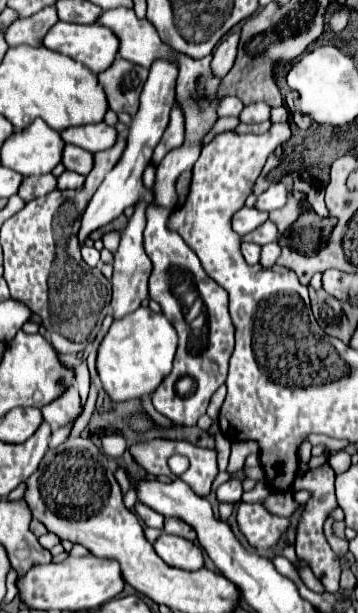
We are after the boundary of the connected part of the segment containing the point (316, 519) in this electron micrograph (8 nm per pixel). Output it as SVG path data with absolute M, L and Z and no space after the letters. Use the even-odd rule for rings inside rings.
M322 464L314 470L308 470L302 478L296 478L294 482L296 490L310 490L312 498L308 500L304 512L302 512L302 520L298 524L298 532L296 532L296 552L304 552L304 556L298 556L300 560L304 560L306 564L310 564L312 572L316 574L316 578L324 584L326 592L336 594L340 590L338 580L340 580L340 560L336 556L336 552L330 548L326 536L324 536L324 520L328 518L328 514L332 512L332 508L336 508L336 496L334 496L334 470L330 468L330 464Z

